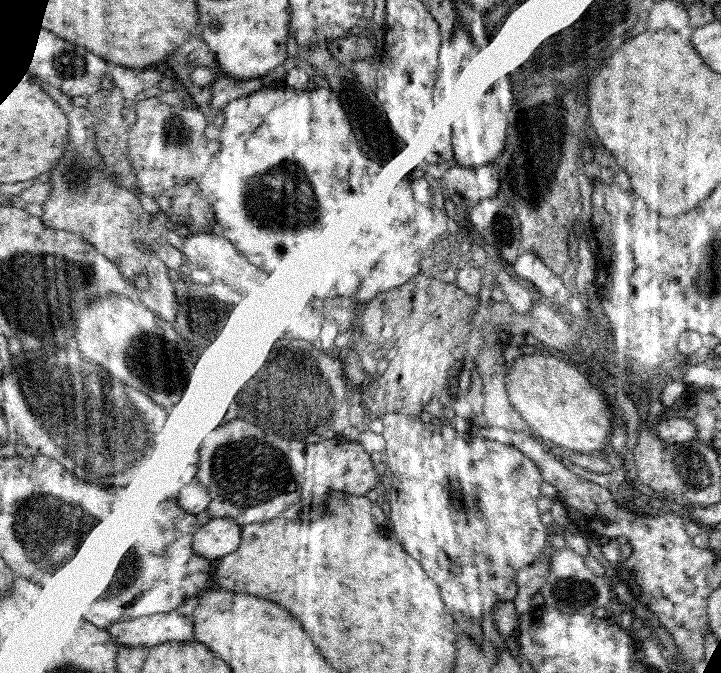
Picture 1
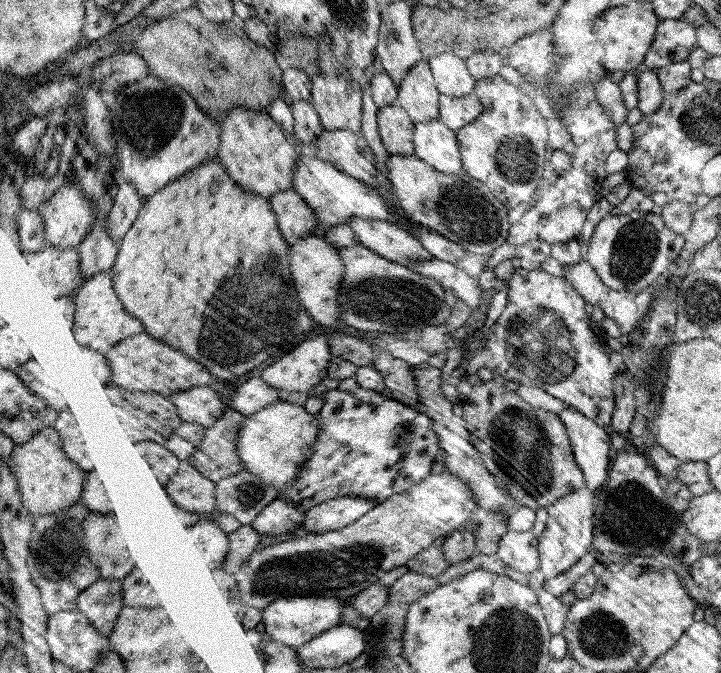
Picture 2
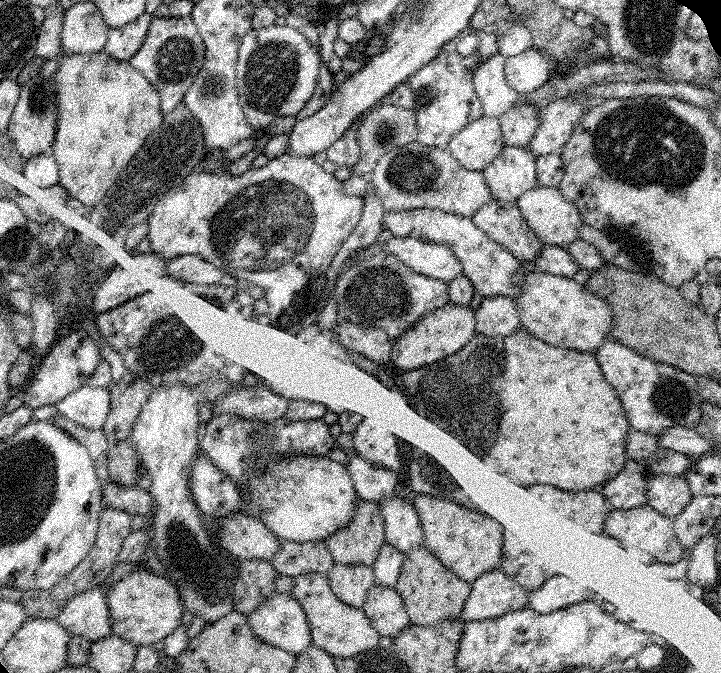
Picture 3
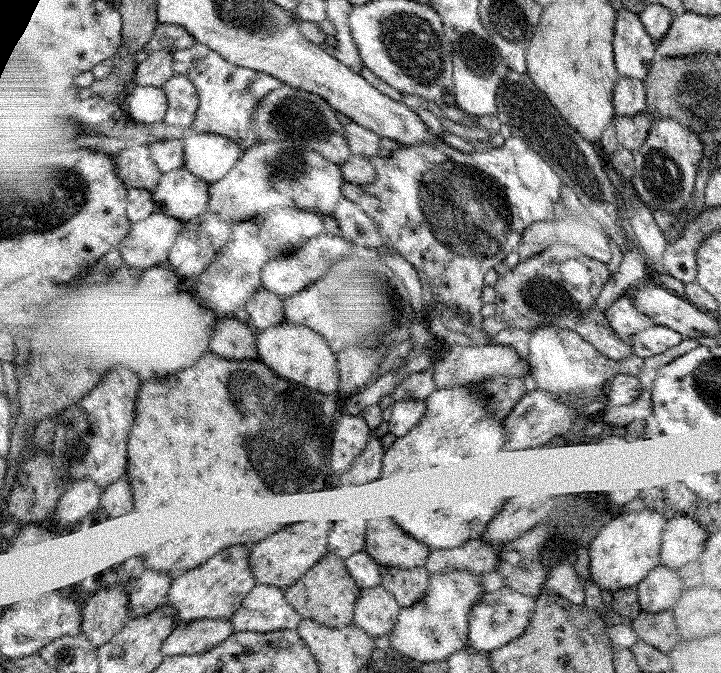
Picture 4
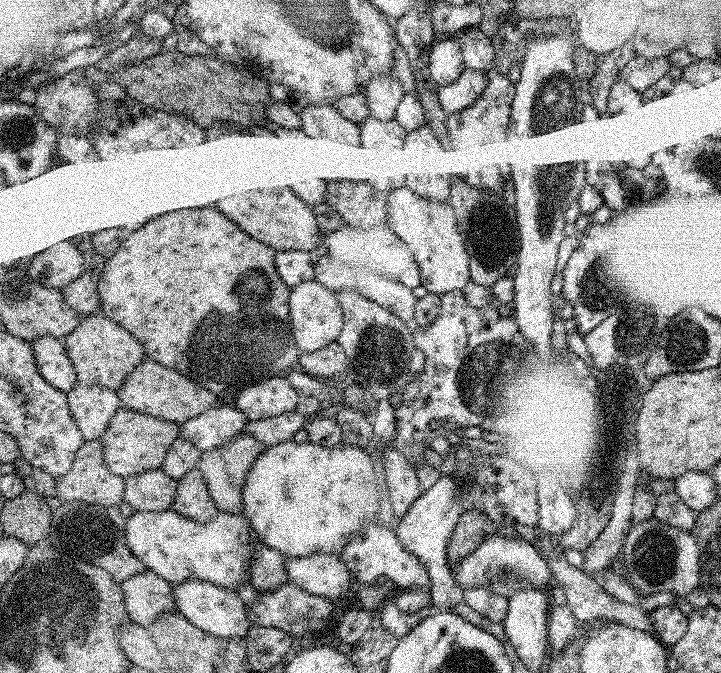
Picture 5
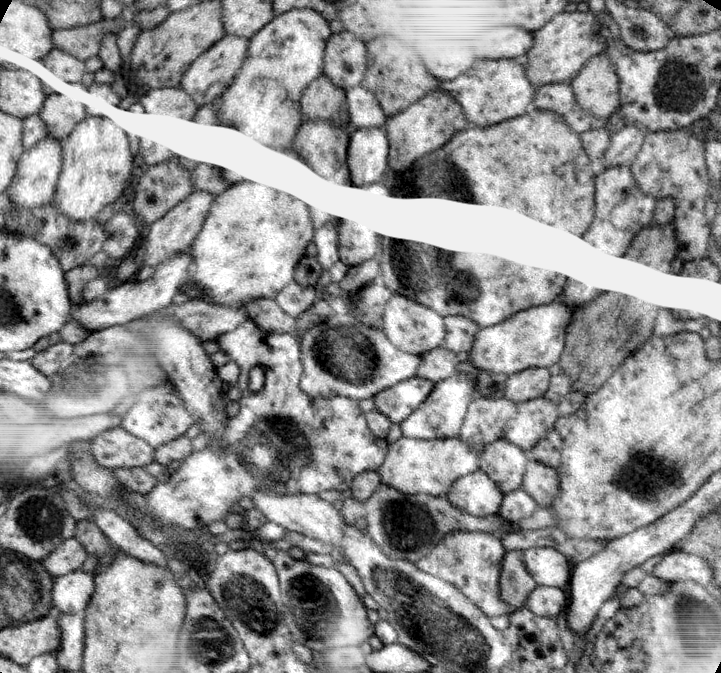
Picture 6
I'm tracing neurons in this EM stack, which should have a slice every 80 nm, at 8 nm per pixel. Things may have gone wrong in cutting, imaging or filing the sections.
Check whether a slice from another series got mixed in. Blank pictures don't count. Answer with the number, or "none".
1

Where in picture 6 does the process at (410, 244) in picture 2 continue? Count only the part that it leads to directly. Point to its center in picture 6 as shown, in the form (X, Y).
(396, 403)

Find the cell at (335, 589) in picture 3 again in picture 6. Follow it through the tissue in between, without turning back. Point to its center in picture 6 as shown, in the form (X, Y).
(322, 99)

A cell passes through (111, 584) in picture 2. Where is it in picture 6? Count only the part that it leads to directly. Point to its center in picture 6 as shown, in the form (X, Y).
(246, 11)

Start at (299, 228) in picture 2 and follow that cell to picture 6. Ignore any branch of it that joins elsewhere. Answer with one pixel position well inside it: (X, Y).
(459, 331)

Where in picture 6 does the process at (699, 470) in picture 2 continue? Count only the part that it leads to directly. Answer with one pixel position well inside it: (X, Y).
(67, 557)

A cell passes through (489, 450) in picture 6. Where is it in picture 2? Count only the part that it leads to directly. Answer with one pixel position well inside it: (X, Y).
(396, 128)

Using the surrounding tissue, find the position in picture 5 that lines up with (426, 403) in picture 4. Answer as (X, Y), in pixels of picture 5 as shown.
(344, 446)

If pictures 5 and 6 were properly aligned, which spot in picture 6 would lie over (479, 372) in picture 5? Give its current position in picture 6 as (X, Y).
(290, 443)

